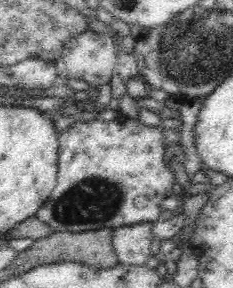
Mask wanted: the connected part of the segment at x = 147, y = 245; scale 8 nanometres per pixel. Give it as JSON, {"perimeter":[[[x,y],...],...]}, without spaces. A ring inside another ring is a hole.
{"perimeter":[[[141,222],[115,229],[113,234],[113,249],[118,262],[133,266],[143,266],[147,259],[153,256],[153,226],[155,222]]]}

